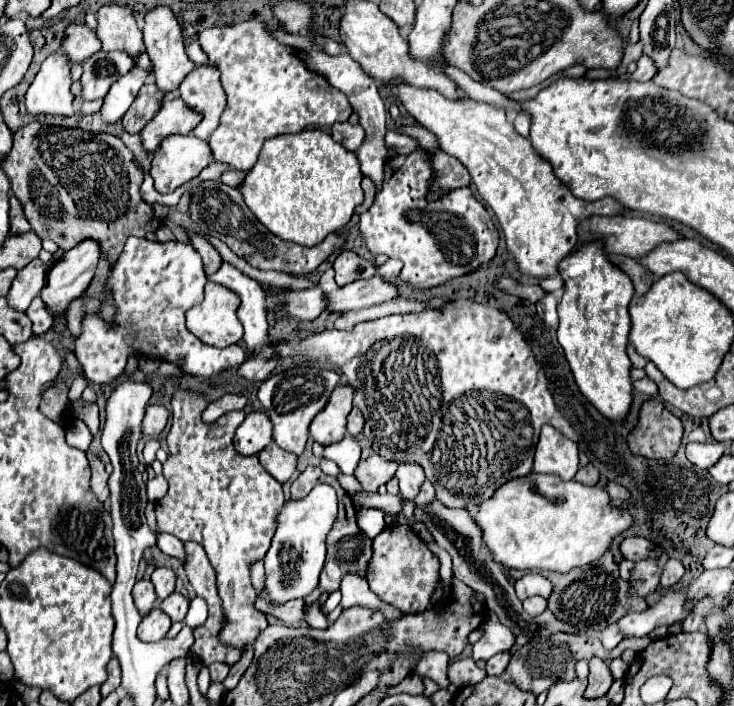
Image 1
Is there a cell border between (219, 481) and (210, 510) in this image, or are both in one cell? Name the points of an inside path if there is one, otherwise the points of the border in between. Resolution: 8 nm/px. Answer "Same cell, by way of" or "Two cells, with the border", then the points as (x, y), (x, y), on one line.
Same cell, by way of (215, 496)

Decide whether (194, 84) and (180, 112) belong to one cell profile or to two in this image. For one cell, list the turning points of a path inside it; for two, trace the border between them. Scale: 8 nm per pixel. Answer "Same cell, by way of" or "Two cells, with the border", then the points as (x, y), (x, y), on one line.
Two cells, with the border (181, 97), (185, 104), (188, 104), (193, 110), (199, 111), (203, 115), (203, 120), (201, 120), (201, 123), (190, 133), (190, 135)

